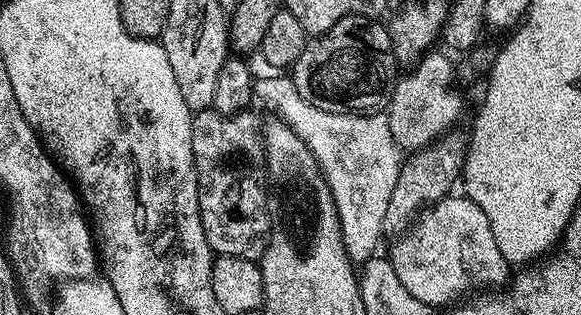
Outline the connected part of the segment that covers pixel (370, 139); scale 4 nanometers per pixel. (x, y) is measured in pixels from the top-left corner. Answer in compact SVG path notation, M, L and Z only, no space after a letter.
M271 75L255 77L255 99L276 110L277 115L296 131L313 152L336 204L346 254L352 262L363 264L379 249L377 246L384 236L385 209L401 170L402 152L391 134L389 115L384 112L324 112L300 95L293 77Z

